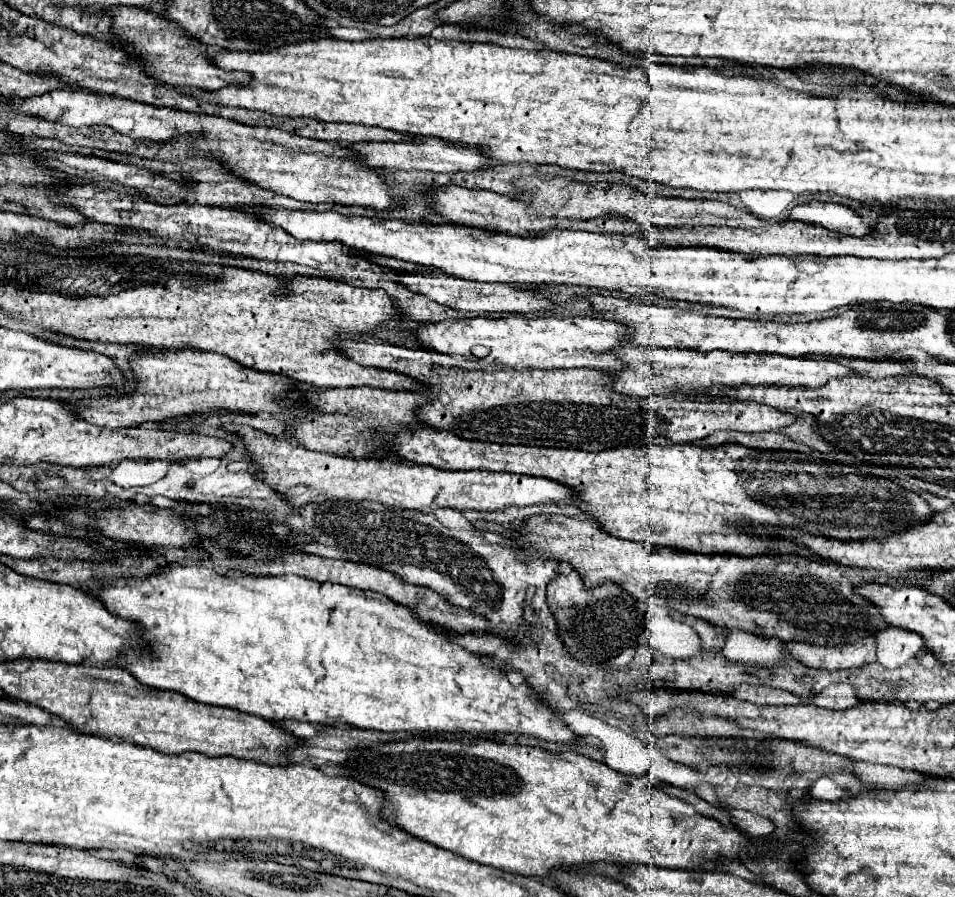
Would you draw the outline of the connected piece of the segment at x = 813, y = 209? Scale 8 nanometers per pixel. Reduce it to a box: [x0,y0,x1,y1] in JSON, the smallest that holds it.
[789,202,871,236]

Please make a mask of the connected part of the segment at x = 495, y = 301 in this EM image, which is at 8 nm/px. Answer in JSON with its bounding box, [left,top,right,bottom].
[369,254,557,314]

